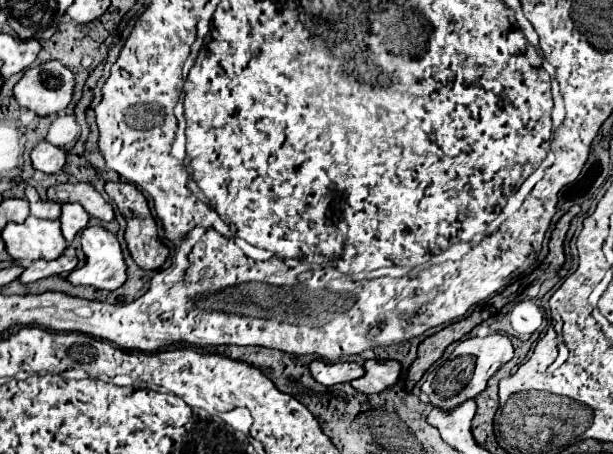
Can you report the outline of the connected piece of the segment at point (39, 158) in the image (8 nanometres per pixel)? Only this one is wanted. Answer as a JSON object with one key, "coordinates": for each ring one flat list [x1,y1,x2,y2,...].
{"coordinates":[[43,140,31,150,31,162,33,162,35,170,47,172,47,174,57,174,63,170,63,164,65,164,65,150]]}

